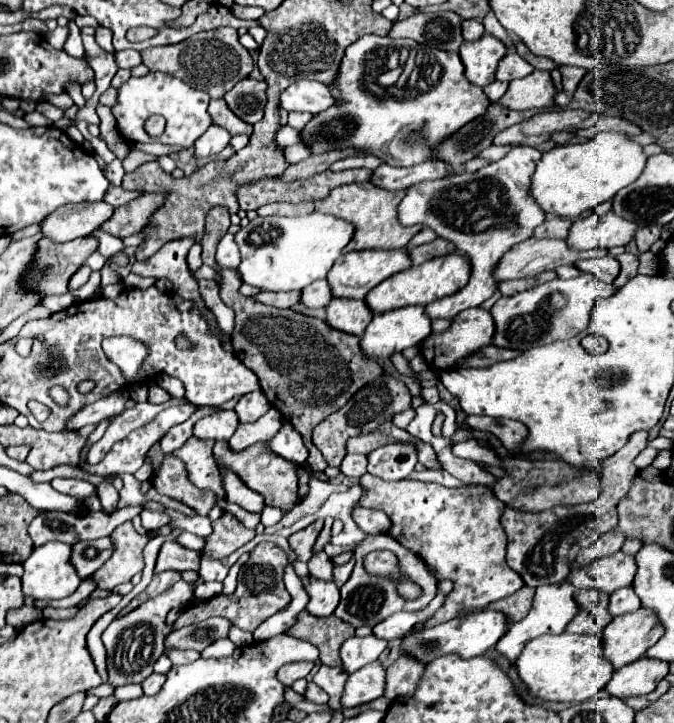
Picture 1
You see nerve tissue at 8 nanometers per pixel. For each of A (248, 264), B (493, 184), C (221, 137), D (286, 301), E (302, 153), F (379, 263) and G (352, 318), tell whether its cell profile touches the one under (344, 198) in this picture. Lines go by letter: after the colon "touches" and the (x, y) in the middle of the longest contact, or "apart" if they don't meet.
A: touches (318, 212)
B: touches (397, 215)
C: apart
D: apart
E: apart
F: touches (374, 249)
G: apart

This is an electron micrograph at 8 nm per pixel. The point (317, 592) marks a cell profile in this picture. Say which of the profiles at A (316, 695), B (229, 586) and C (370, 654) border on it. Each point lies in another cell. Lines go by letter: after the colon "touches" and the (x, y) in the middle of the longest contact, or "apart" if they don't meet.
A: apart
B: apart
C: apart

